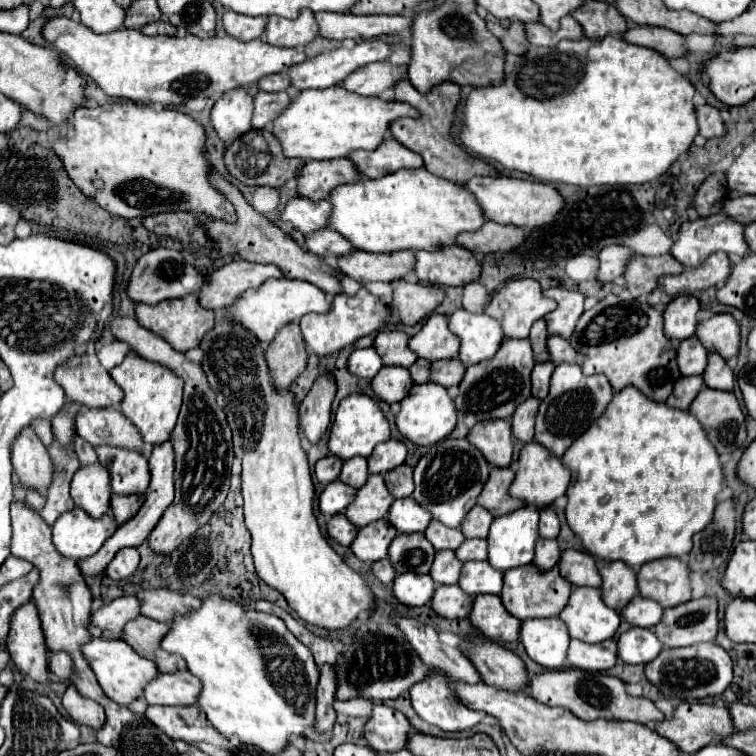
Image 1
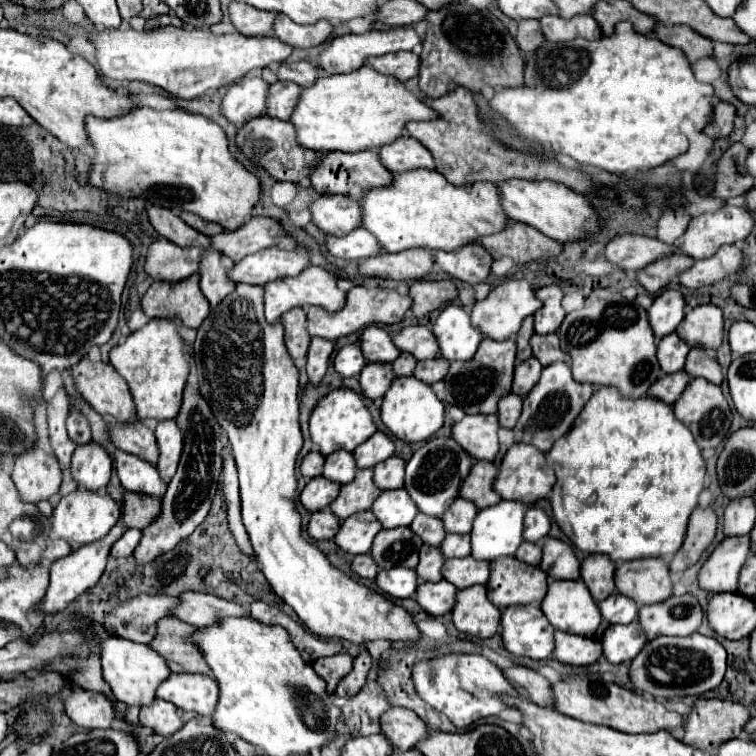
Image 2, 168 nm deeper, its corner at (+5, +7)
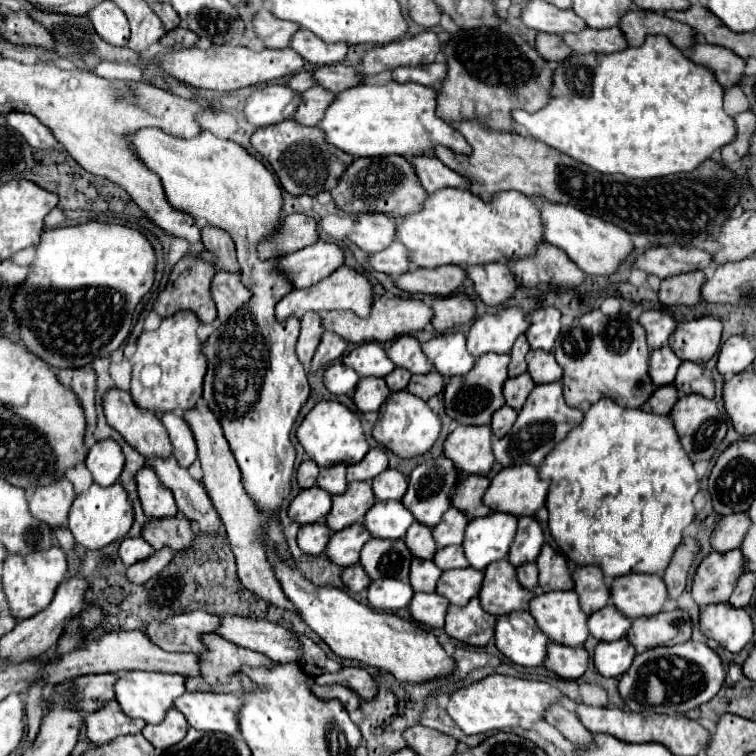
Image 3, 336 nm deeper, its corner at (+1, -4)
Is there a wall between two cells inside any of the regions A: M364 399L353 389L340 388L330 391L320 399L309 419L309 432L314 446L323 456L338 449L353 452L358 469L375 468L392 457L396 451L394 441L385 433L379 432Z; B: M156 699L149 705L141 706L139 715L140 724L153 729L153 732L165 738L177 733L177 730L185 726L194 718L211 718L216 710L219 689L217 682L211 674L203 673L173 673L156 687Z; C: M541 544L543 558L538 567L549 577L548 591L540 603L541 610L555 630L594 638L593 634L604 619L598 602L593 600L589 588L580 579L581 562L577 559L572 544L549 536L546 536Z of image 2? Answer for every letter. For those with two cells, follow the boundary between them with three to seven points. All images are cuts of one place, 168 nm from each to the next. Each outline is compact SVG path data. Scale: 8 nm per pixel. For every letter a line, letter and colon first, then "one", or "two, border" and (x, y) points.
A: two, border (377, 429), (364, 441), (351, 451)
B: two, border (156, 698), (168, 700), (185, 710), (194, 711), (199, 716)
C: two, border (579, 578), (564, 578), (549, 579)

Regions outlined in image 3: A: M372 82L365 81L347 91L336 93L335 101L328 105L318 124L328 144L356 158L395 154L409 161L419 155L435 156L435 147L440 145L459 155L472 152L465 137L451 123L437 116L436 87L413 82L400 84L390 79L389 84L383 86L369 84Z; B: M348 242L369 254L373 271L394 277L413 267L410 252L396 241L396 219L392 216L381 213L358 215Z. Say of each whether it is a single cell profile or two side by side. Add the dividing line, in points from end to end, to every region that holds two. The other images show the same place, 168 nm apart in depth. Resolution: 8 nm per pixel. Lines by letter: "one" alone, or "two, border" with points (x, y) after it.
A: one
B: two, border (396, 241), (382, 249), (369, 255)

